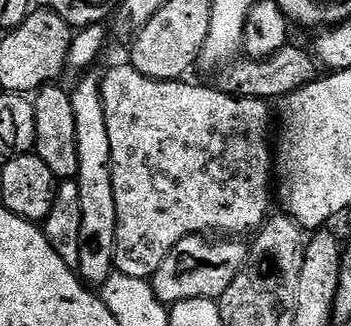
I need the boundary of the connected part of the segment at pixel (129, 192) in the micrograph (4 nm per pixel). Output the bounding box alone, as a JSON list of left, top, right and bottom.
[100,63,272,278]

